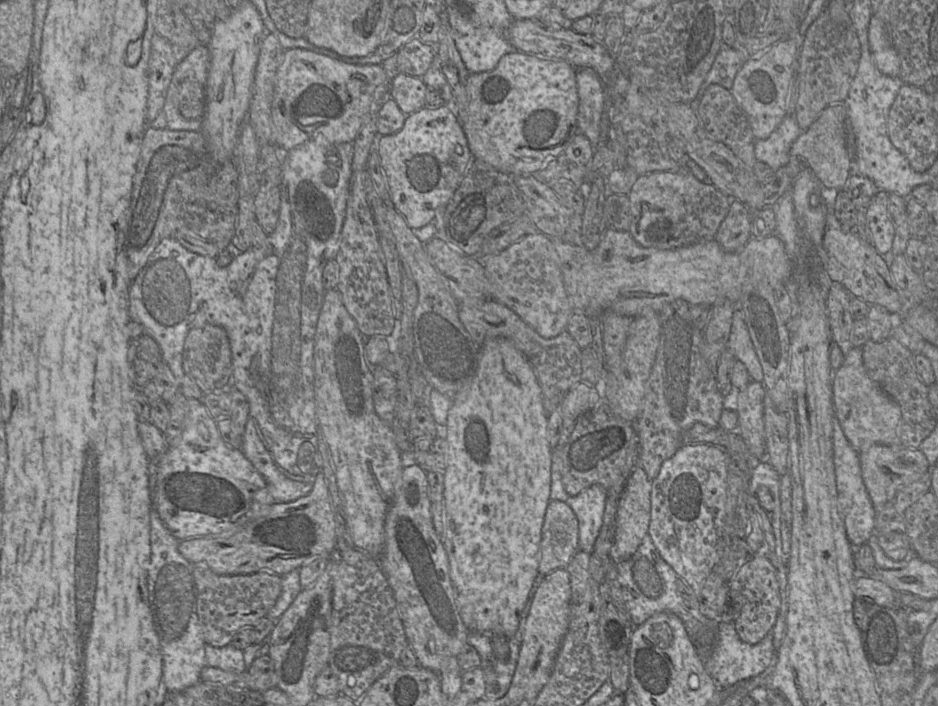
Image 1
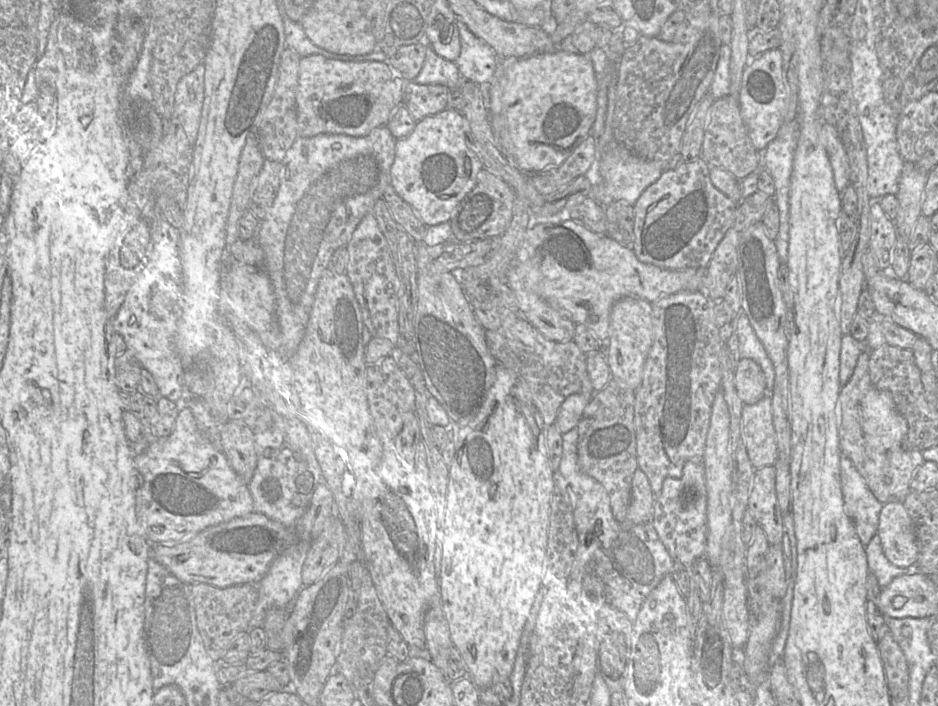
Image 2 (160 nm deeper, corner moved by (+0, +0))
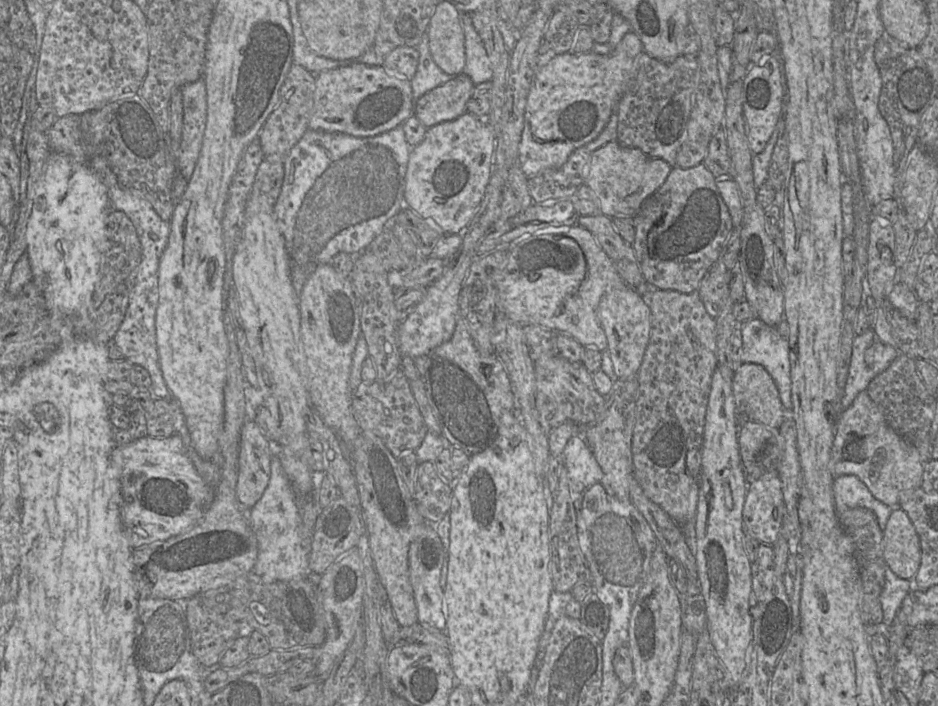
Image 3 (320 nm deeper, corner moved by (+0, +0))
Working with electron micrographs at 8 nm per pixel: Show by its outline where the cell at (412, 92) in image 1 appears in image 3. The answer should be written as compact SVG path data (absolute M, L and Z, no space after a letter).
M459 74L425 93L414 103L413 115L426 128L451 121L466 112L475 84L466 74Z

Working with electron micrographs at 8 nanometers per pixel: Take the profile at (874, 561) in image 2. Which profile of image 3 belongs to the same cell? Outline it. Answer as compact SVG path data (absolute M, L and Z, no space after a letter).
M886 564L885 582L879 595L885 624L889 626L893 624L903 600L913 588L913 580L900 578Z

